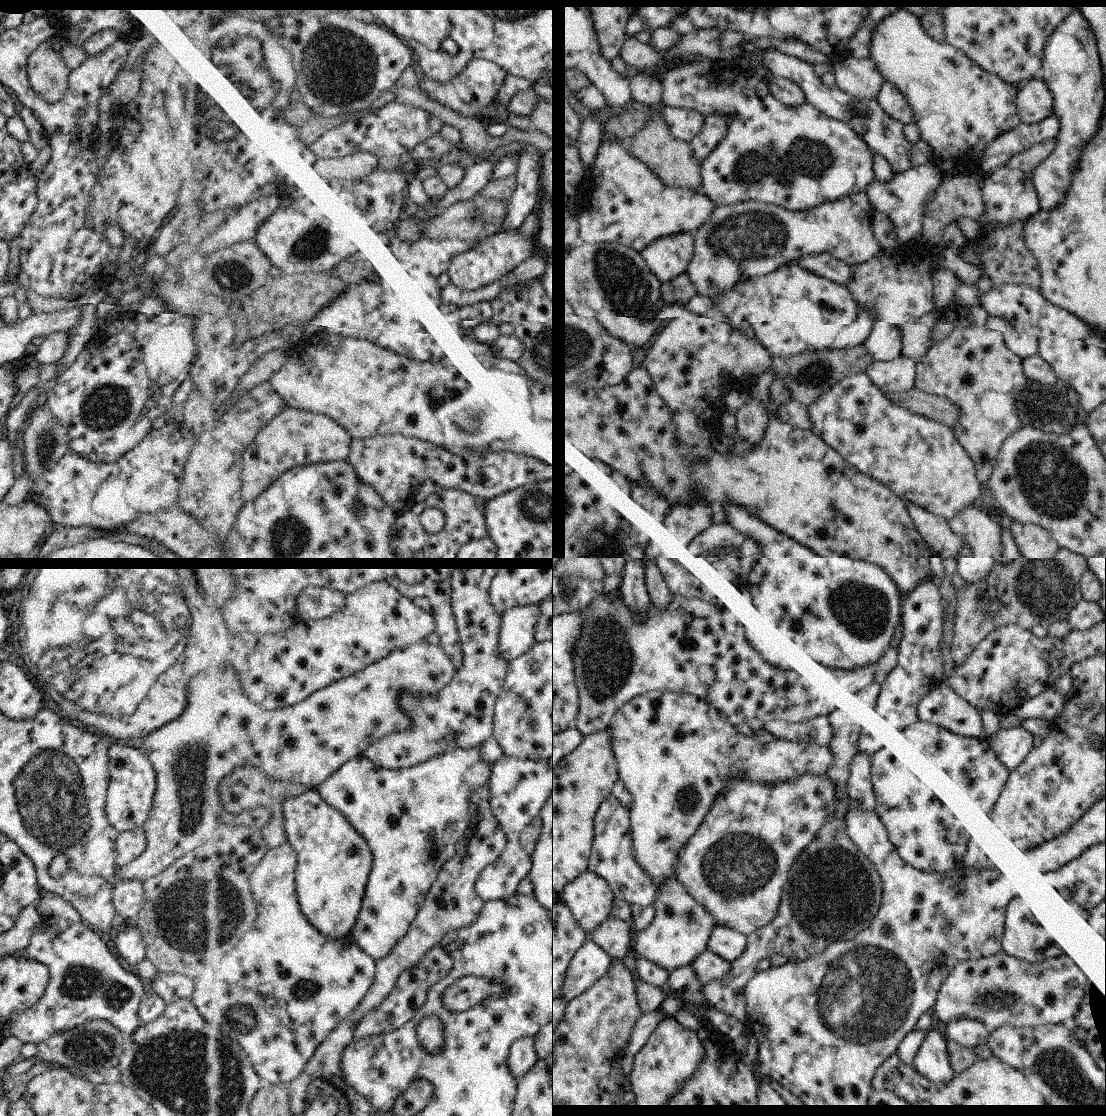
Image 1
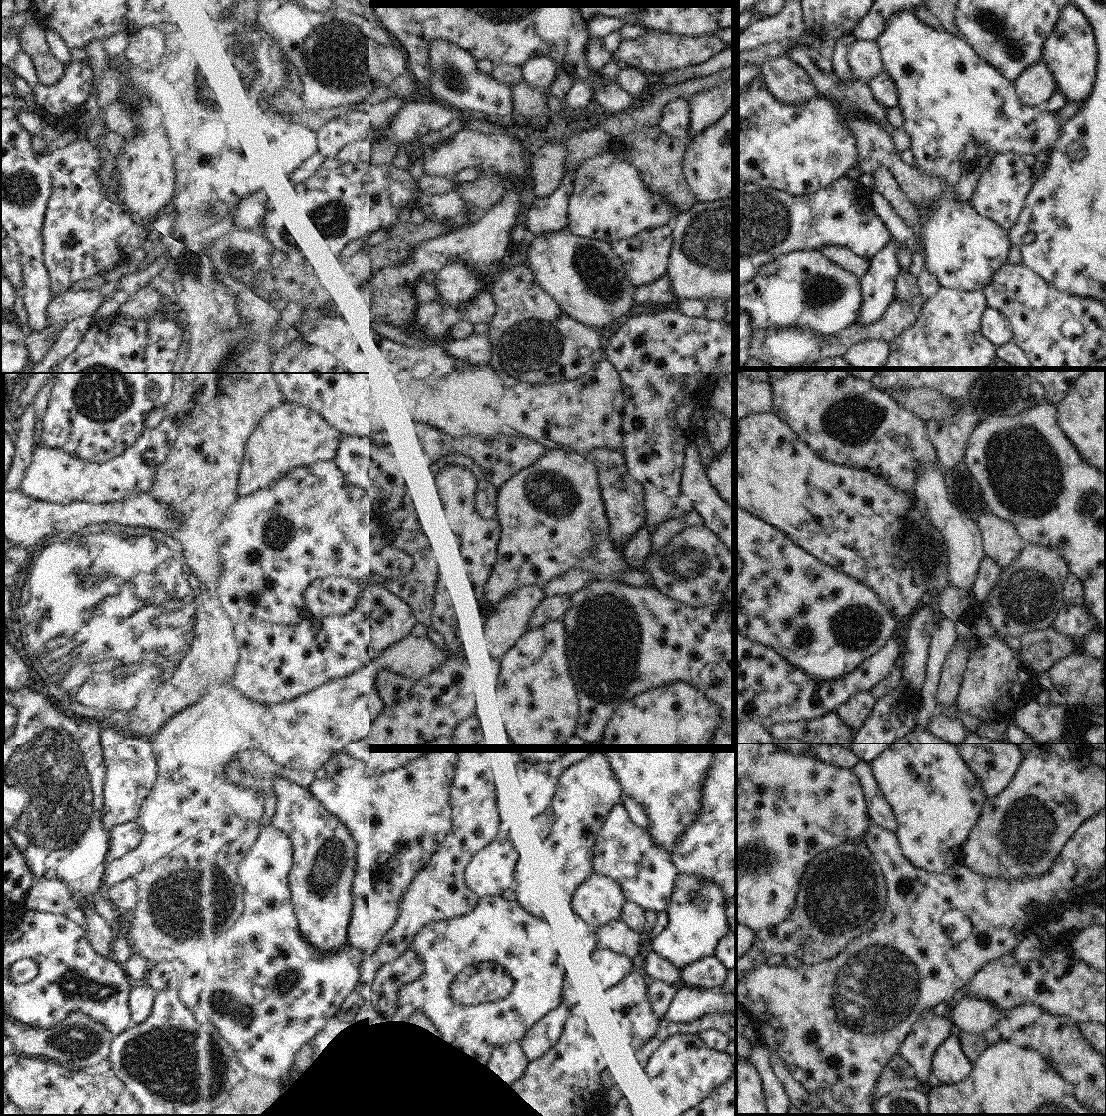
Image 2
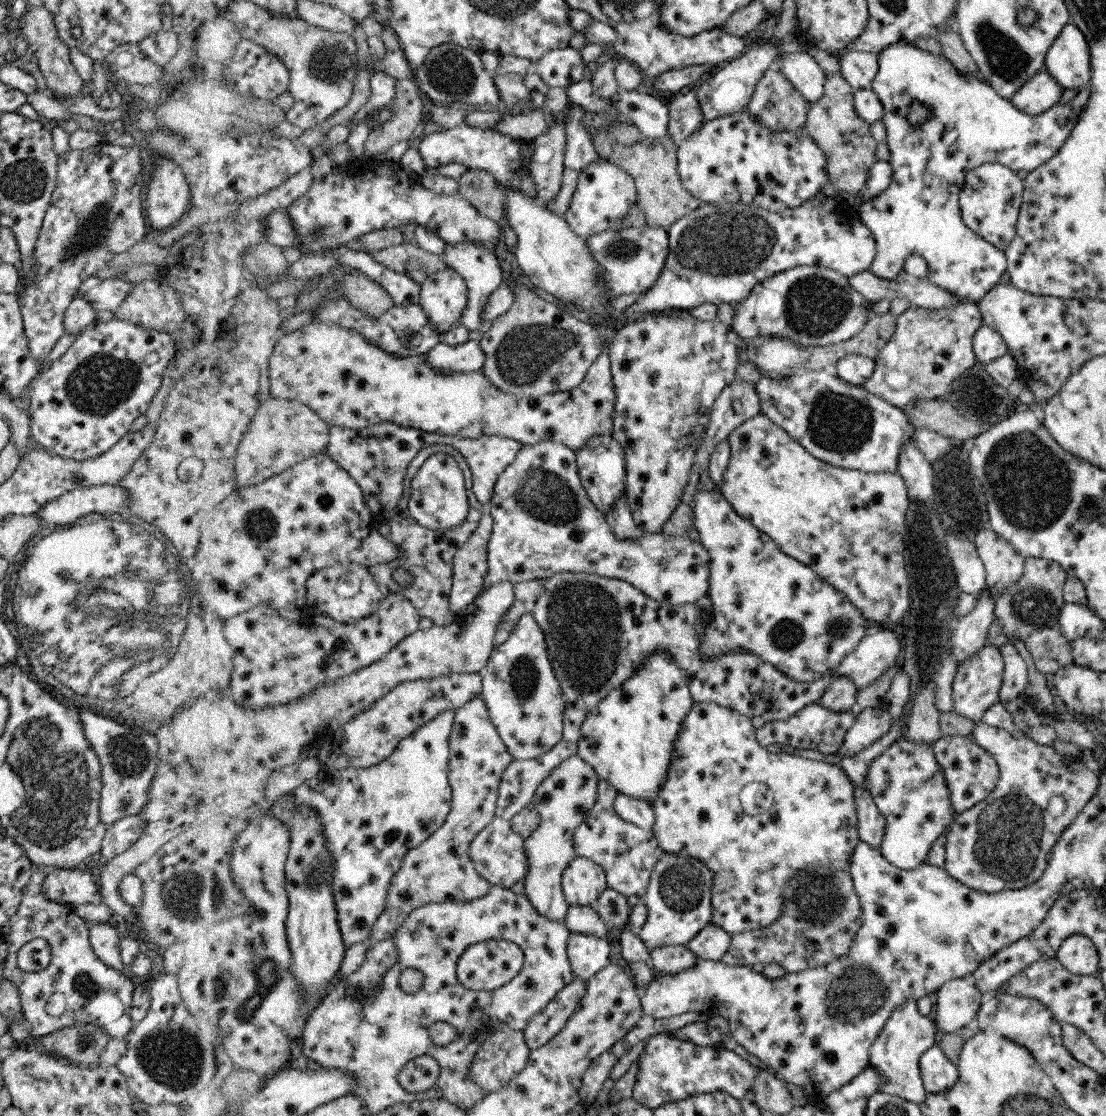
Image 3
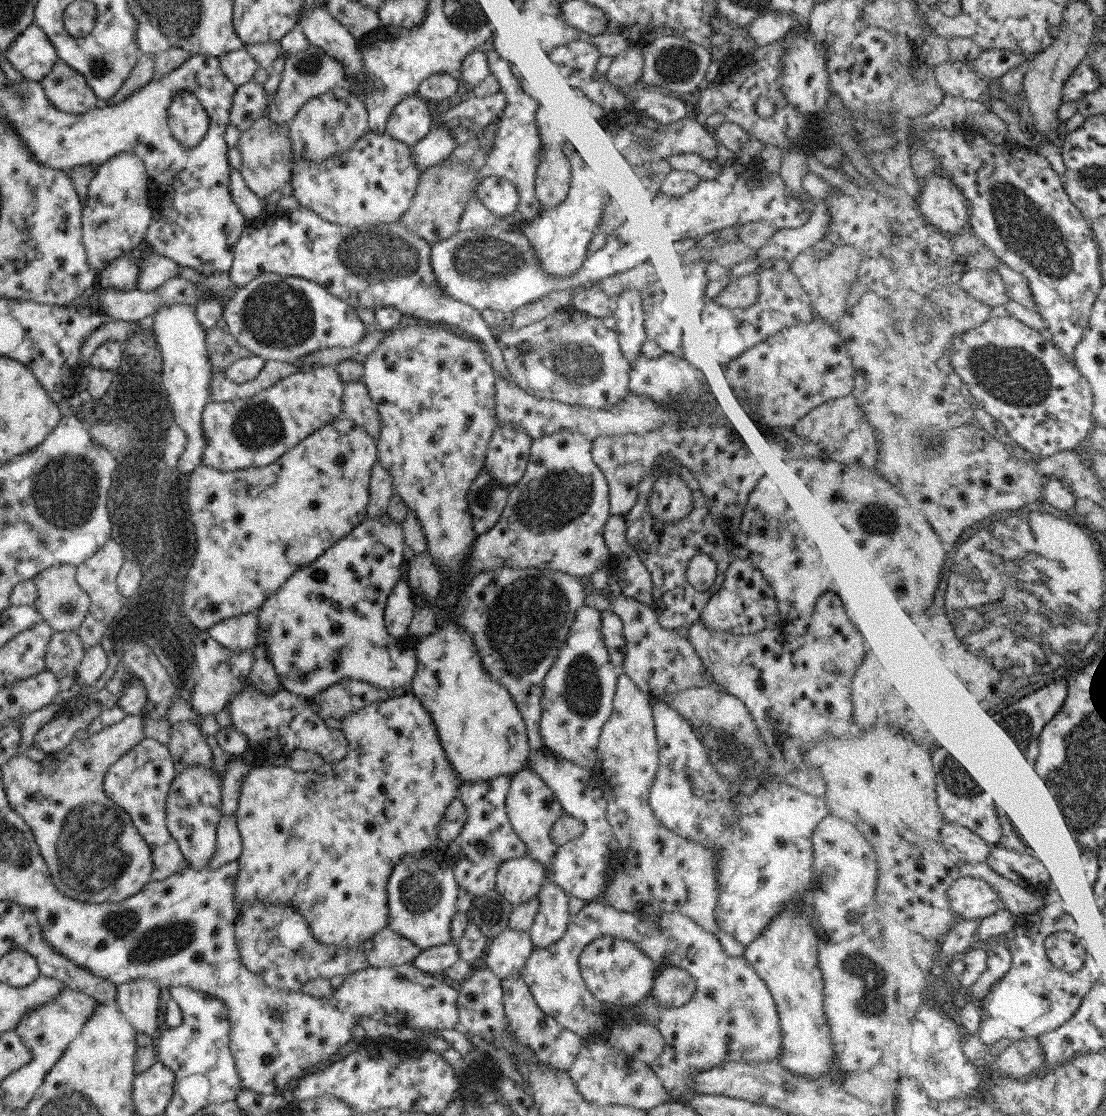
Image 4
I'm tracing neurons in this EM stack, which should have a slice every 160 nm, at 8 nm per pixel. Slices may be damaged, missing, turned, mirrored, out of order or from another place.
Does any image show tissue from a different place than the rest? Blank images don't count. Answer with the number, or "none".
none

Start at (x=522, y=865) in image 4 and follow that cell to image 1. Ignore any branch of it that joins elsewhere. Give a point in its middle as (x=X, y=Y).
(x=591, y=899)

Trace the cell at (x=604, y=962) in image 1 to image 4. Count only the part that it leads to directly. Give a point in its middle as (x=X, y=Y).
(x=506, y=953)

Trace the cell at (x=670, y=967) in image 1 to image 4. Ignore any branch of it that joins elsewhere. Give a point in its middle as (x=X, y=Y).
(x=421, y=895)

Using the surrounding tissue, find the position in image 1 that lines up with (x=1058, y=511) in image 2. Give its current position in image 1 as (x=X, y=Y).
(x=1085, y=521)

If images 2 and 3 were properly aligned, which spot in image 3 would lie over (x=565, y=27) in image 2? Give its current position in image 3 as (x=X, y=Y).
(x=569, y=27)

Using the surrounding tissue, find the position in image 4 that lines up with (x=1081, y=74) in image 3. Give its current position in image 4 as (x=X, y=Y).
(x=22, y=75)

